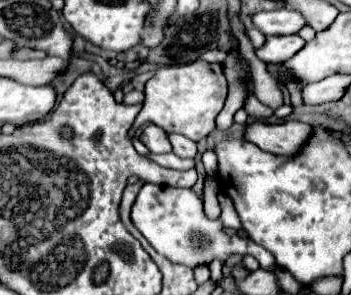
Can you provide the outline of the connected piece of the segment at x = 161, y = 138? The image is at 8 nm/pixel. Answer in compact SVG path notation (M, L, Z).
M153 124L145 126L141 132L141 142L153 152L153 154L161 154L161 152L171 152L171 144L169 144L169 136L163 128L157 128Z

